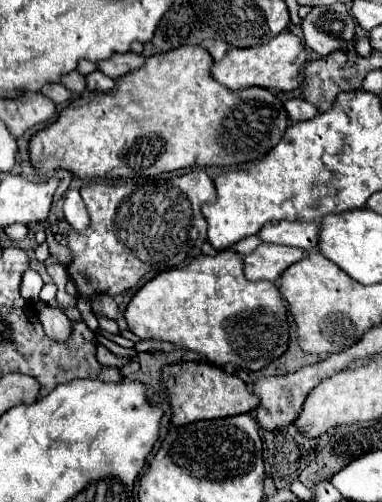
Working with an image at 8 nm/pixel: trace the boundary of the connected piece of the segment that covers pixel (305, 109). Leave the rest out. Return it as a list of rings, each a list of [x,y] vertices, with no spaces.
[[[301,97],[289,99],[289,101],[285,103],[285,109],[287,109],[289,119],[291,119],[293,123],[307,121],[307,119],[313,119],[313,117],[317,115],[317,109],[315,109],[311,103],[307,103],[305,99],[301,99]]]

